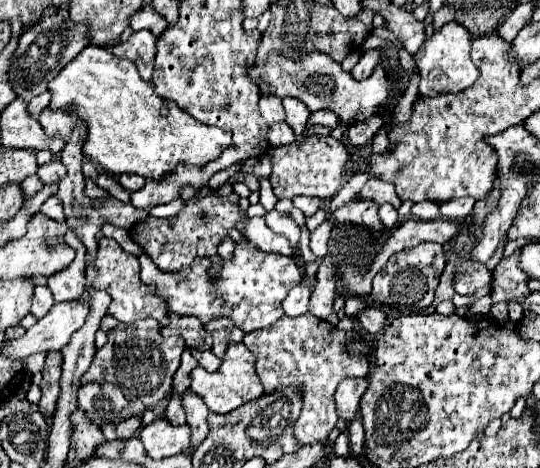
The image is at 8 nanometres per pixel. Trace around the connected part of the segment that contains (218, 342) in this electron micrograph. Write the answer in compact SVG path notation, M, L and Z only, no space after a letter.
M221 317L221 319L211 319L207 325L205 325L205 329L213 335L213 347L211 347L211 351L221 359L223 355L225 355L225 349L227 349L227 345L233 342L241 342L243 339L243 331L233 323L233 319L225 319L225 317Z

